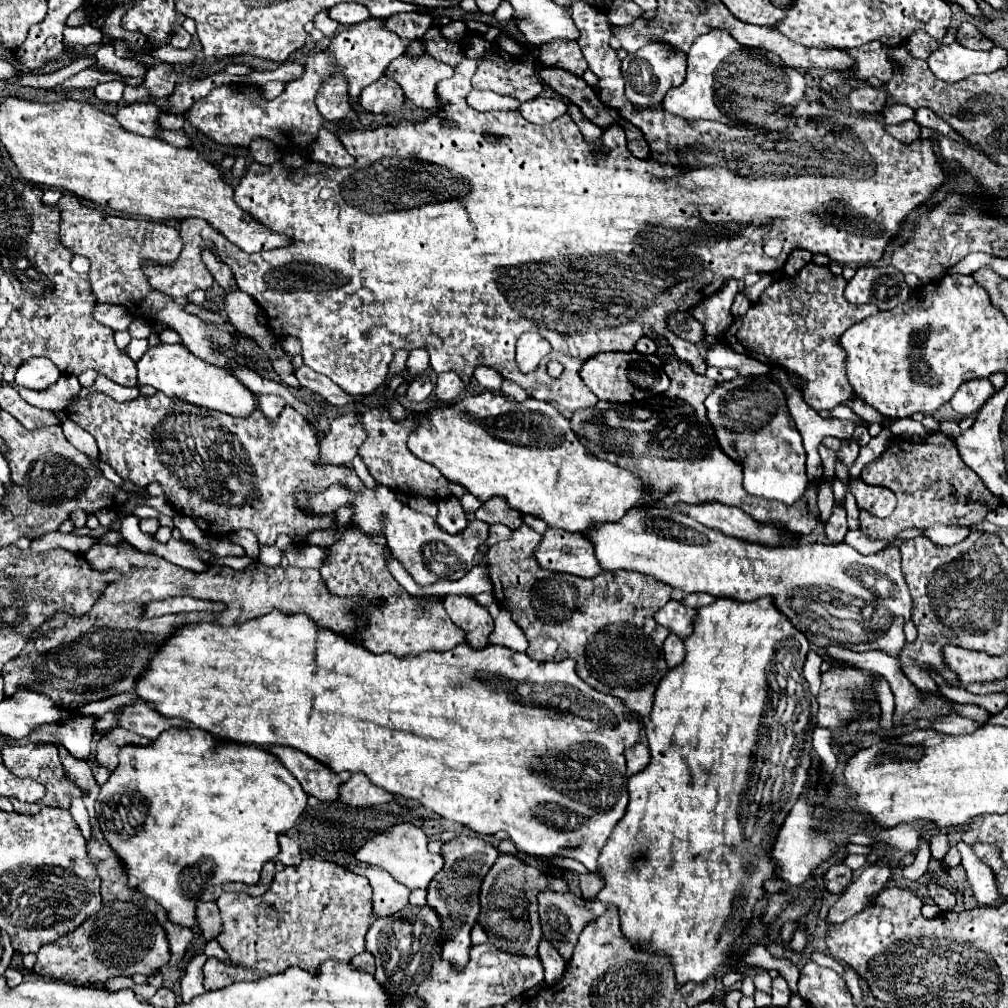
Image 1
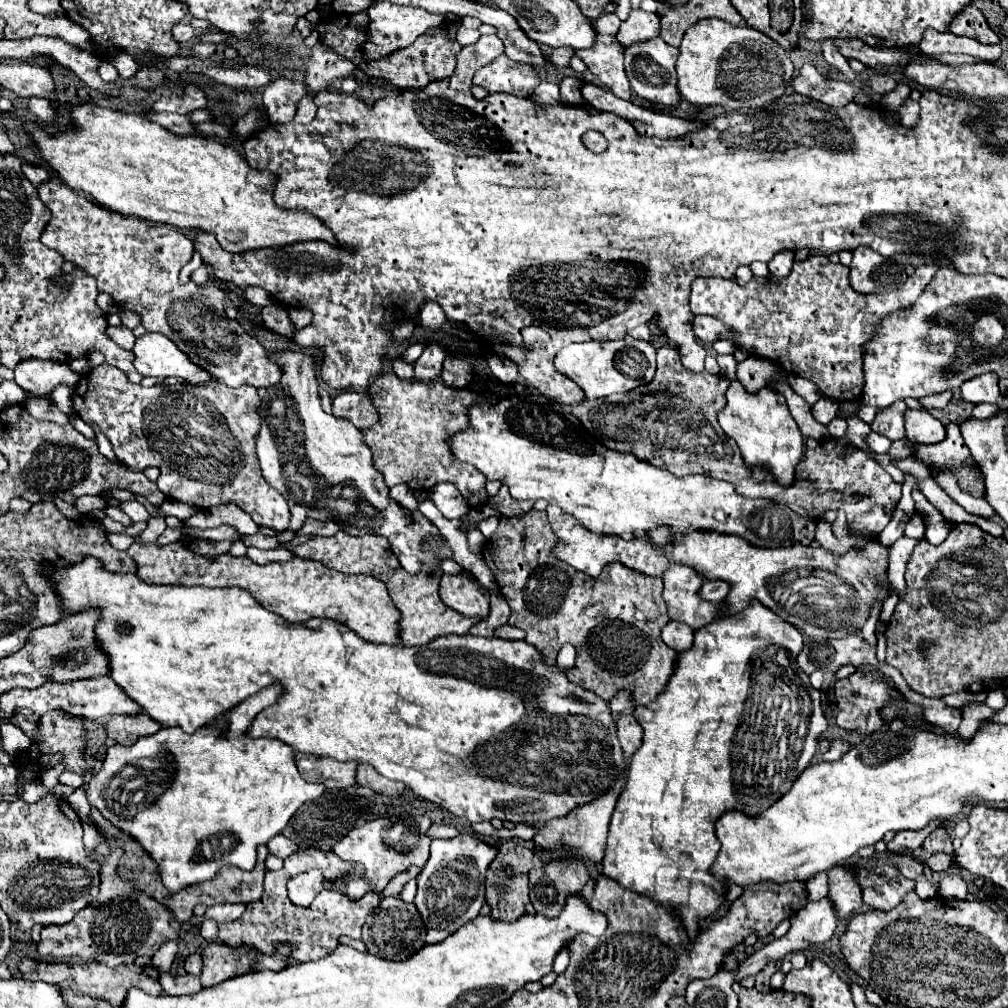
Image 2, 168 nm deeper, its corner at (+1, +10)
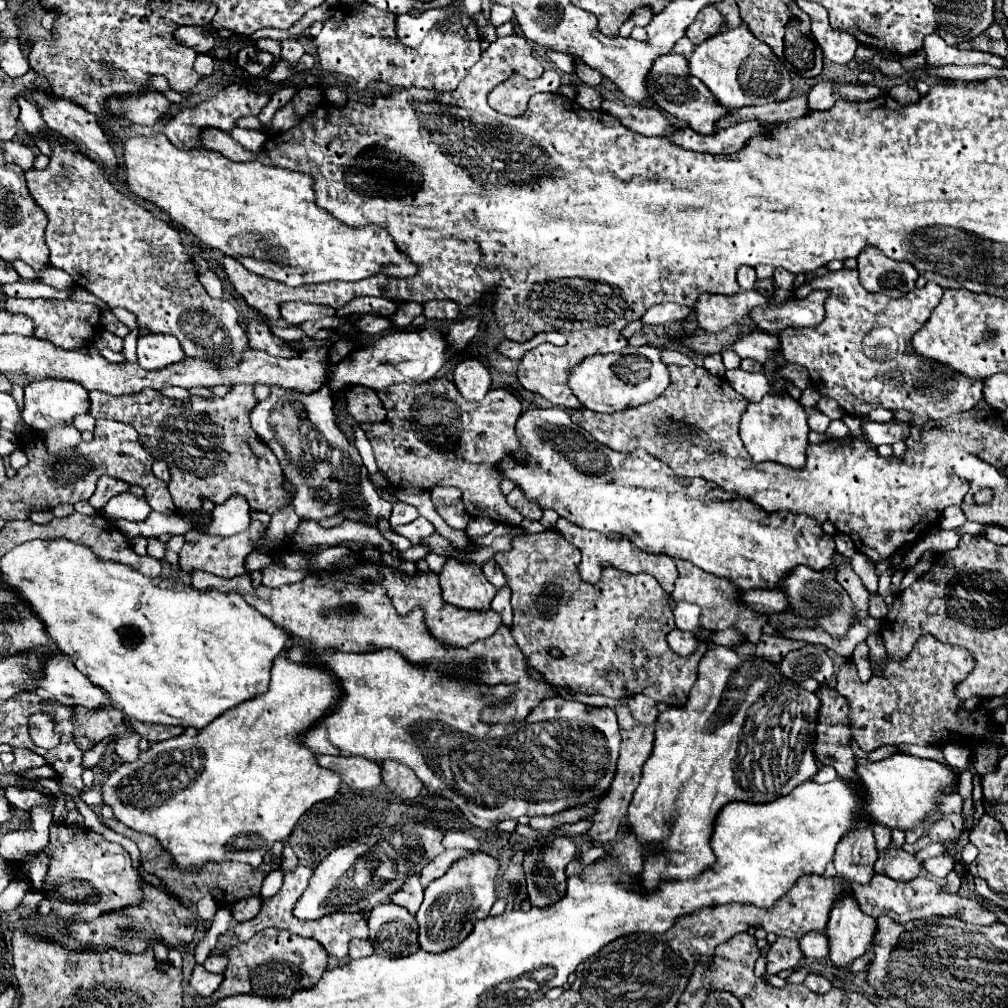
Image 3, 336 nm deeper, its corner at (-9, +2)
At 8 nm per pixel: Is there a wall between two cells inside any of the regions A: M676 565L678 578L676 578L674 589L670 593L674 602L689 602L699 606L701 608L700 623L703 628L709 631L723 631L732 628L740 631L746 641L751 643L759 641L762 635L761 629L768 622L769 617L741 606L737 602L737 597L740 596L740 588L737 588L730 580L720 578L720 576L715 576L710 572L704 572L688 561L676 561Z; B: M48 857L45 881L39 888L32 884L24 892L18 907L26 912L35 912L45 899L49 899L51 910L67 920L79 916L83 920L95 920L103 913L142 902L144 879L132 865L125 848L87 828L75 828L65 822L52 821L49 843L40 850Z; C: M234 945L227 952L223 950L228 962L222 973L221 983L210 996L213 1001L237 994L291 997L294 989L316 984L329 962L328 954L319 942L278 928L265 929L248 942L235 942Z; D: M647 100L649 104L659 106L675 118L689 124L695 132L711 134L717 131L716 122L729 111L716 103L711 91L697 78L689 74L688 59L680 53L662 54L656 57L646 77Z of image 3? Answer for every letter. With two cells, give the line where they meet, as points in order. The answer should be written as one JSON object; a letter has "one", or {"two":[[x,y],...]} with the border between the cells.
{"A":"one","B":"one","C":"one","D":"one"}

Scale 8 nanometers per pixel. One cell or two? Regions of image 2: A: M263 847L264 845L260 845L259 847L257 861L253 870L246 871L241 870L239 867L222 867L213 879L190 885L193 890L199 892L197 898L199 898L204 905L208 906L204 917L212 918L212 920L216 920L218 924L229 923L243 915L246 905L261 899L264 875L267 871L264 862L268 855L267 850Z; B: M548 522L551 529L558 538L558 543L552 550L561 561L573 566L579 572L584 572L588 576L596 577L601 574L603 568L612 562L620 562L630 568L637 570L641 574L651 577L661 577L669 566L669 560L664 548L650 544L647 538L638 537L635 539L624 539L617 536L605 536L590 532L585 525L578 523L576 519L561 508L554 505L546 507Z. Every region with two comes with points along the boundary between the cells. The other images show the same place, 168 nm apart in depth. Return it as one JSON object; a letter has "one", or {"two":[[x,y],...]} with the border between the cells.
{"A":{"two":[[246,904],[241,902],[222,902],[208,907]]},"B":"one"}

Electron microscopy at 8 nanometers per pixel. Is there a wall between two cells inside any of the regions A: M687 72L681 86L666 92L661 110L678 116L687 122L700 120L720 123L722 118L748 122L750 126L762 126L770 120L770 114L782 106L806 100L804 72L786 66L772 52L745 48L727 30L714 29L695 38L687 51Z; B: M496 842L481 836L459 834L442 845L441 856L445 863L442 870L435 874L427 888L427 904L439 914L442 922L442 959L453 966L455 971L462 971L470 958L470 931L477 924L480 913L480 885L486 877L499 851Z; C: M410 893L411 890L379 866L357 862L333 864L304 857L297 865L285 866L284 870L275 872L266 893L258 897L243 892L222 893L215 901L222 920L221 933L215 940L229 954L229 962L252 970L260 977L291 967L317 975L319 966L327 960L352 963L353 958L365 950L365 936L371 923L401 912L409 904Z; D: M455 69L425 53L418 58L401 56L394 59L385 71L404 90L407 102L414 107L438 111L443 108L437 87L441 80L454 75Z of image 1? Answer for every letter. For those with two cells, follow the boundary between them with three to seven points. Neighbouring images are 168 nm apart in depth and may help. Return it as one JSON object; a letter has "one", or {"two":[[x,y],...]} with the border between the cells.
{"A":"one","B":"one","C":{"two":[[343,864],[346,868],[363,875],[369,882],[372,890],[371,922]]},"D":"one"}

